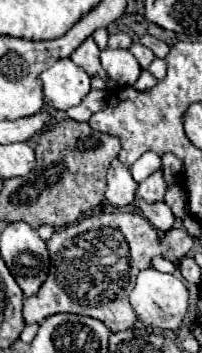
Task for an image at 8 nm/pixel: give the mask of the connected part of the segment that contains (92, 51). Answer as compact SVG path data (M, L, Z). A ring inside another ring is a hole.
M89 36L71 56L69 56L77 66L81 66L91 78L103 78L103 80L107 80L107 84L109 84L109 88L113 88L115 86L115 82L113 80L109 80L107 78L107 74L105 74L105 70L101 68L101 62L99 62L99 48L97 48L97 44L95 44L95 40Z

